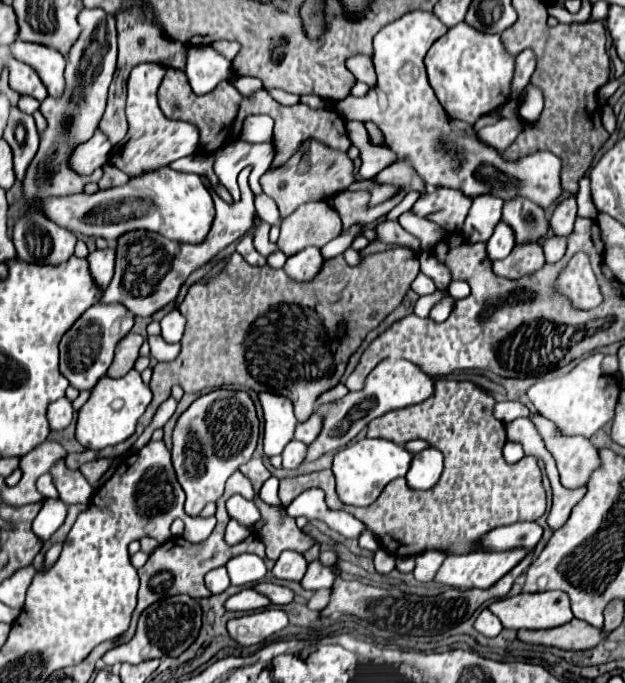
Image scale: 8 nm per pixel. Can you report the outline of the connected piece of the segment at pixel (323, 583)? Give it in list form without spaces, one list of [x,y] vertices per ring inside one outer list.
[[[319,559],[311,561],[307,567],[307,573],[301,581],[301,585],[305,589],[323,589],[323,587],[333,587],[335,583],[335,571],[339,571],[339,567],[325,567],[323,563],[319,563]]]

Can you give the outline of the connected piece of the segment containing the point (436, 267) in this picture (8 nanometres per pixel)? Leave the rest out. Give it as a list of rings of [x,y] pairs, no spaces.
[[[421,251],[419,261],[421,261],[421,273],[431,277],[441,291],[445,291],[451,285],[451,271],[447,271],[445,265],[437,263],[431,251]]]

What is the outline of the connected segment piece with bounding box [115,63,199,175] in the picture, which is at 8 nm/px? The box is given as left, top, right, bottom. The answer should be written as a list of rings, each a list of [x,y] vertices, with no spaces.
[[[143,63],[133,67],[127,81],[127,121],[129,121],[129,143],[123,147],[121,161],[115,163],[127,175],[167,167],[179,157],[193,155],[199,145],[199,131],[184,121],[167,119],[157,103],[157,89],[165,77],[165,67],[159,63]]]

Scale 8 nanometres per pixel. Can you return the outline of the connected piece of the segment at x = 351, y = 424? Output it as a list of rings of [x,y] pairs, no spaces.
[[[385,359],[385,361],[381,361],[369,373],[363,391],[349,393],[345,399],[341,399],[337,403],[319,407],[319,411],[325,417],[325,423],[323,423],[323,431],[317,437],[317,441],[309,445],[307,461],[315,461],[315,459],[319,459],[321,455],[325,455],[329,451],[337,451],[337,449],[345,447],[375,417],[381,417],[381,415],[385,415],[393,409],[403,409],[407,405],[415,405],[419,401],[429,399],[433,395],[433,389],[435,389],[433,379],[429,375],[425,375],[413,363],[407,363],[403,359]]]

